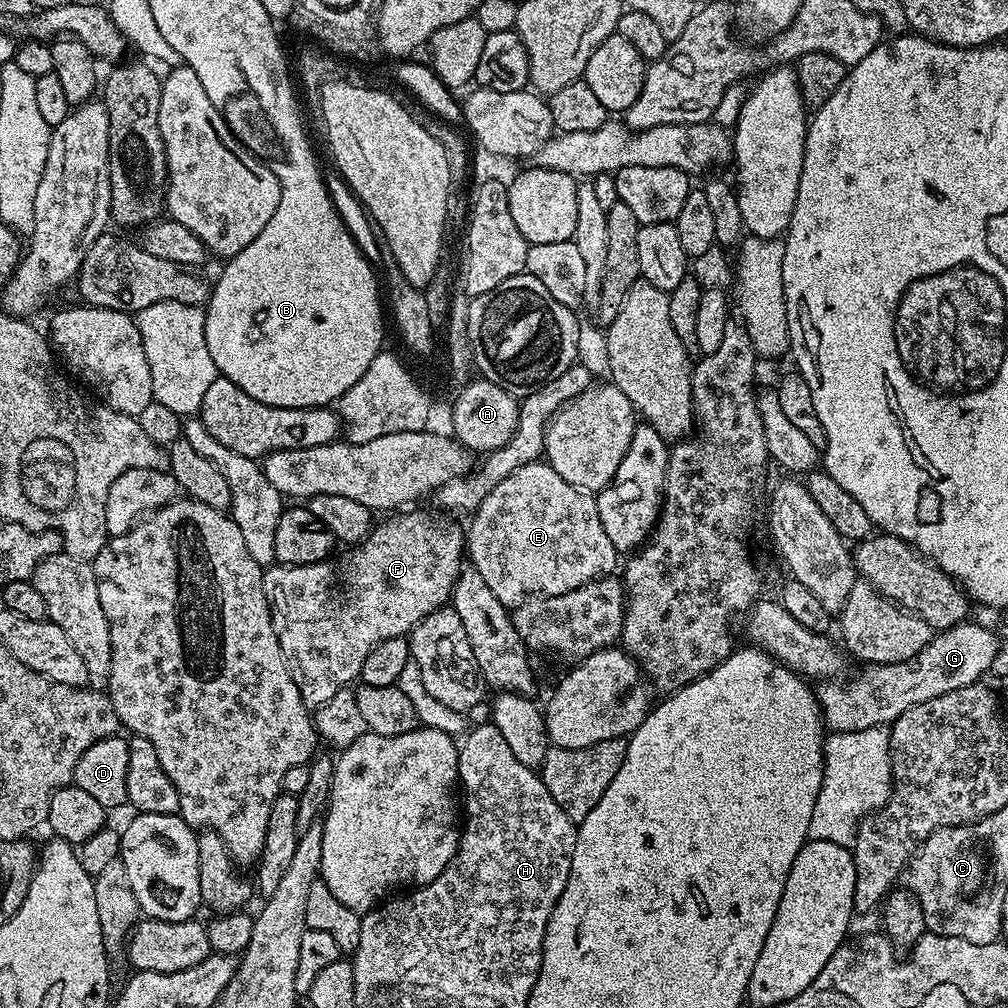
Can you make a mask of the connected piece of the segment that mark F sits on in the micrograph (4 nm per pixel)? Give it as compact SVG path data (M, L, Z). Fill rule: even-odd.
M404 510L399 514L392 514L389 520L384 520L373 527L367 540L363 541L355 549L353 556L345 558L341 564L332 564L333 562L321 562L318 564L307 564L306 566L294 566L293 564L275 563L263 569L264 574L264 594L268 609L272 615L272 625L274 634L278 634L278 646L282 646L282 654L288 663L288 669L292 675L292 680L298 686L298 694L302 696L302 702L310 710L320 708L338 690L349 687L353 681L359 677L362 670L362 662L366 662L366 654L378 646L378 642L386 642L386 638L407 637L422 618L426 618L432 612L445 607L452 599L452 588L456 584L456 579L460 573L462 565L466 560L466 532L463 527L459 528L456 524L447 524L444 520L435 520L426 512L412 512L416 510Z

